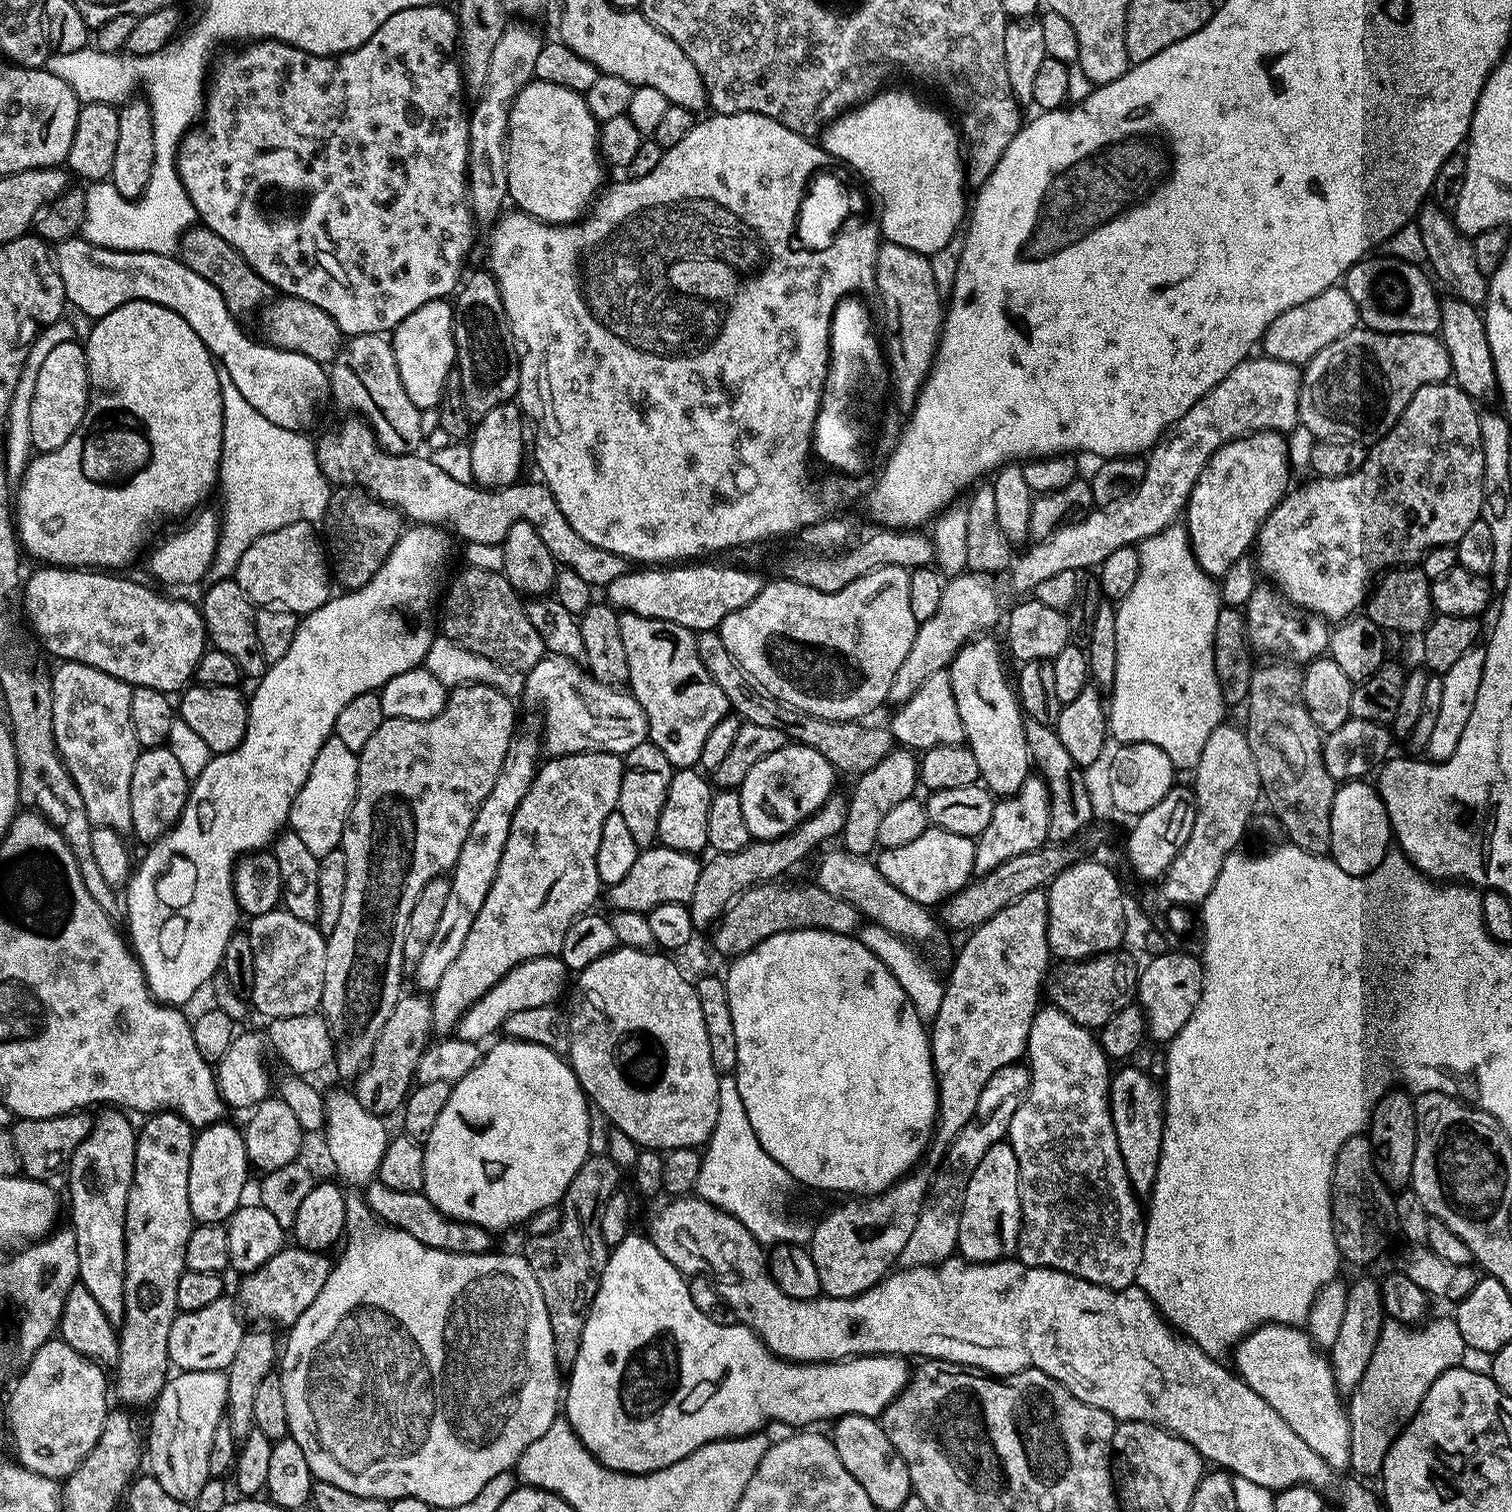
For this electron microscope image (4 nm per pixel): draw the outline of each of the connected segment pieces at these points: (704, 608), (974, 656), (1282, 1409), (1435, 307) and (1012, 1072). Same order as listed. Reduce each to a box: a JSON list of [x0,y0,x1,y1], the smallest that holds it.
[[607,562,766,634],[946,634,1030,798],[1234,1324,1350,1470],[1342,254,1442,336],[898,1062,1032,1269]]

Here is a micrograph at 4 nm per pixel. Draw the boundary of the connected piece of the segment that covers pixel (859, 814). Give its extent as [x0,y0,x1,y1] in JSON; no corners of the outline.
[842,746,920,857]

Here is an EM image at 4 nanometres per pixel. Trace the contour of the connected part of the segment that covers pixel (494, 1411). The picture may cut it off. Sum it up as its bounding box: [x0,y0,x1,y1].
[278,1250,562,1510]

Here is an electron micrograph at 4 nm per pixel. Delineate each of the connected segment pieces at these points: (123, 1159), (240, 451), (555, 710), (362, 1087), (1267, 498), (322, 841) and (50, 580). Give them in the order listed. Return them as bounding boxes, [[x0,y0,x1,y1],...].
[[68,1110,137,1326],[207,363,333,583],[524,654,648,757],[354,995,433,1118],[1186,432,1289,578],[288,739,360,858],[22,566,210,694]]

